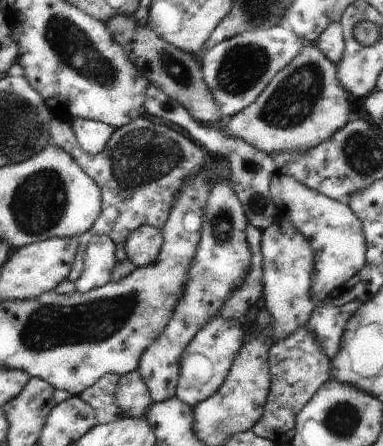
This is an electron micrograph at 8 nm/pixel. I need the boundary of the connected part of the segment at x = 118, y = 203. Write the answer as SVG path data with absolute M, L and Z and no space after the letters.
M146 115L139 116L126 126L114 131L105 149L89 155L81 148L71 123L56 117L50 123L50 145L71 154L87 174L102 188L102 211L91 230L79 236L83 249L94 235L107 236L116 245L117 265L113 269L113 281L121 281L137 267L129 264L125 247L130 235L138 227L151 226L162 229L169 221L170 211L182 189L193 173L205 165L205 151L183 133L165 125L165 121L153 123Z

